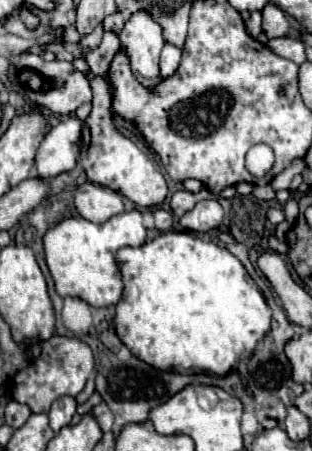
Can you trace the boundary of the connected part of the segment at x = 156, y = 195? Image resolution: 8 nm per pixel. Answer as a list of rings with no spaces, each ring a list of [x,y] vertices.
[[[99,76],[93,78],[91,88],[93,88],[93,110],[83,124],[83,138],[81,138],[83,142],[79,156],[79,164],[83,166],[89,182],[107,186],[123,194],[125,198],[133,200],[141,208],[159,206],[169,192],[163,172],[145,152],[141,152],[125,134],[117,130],[111,112],[111,94],[105,80]]]

